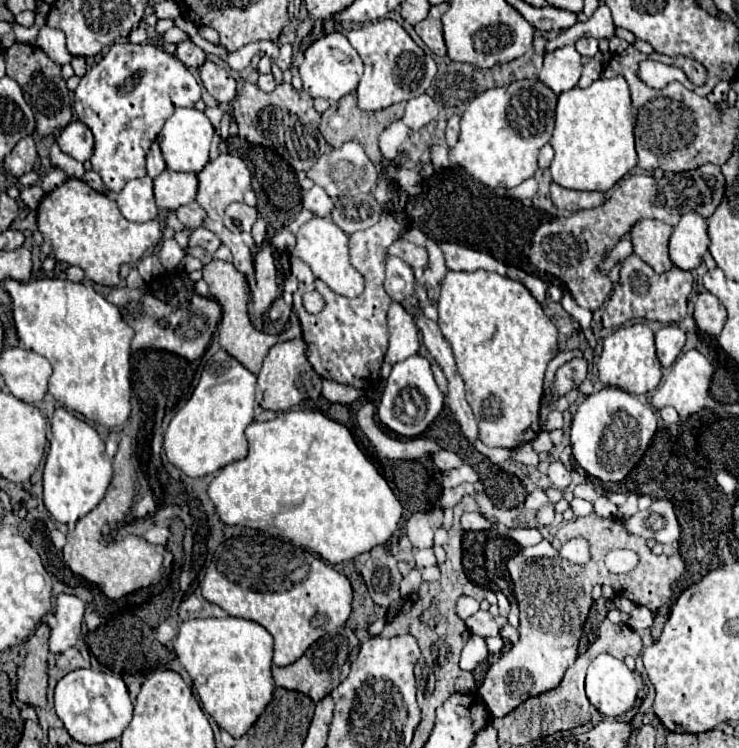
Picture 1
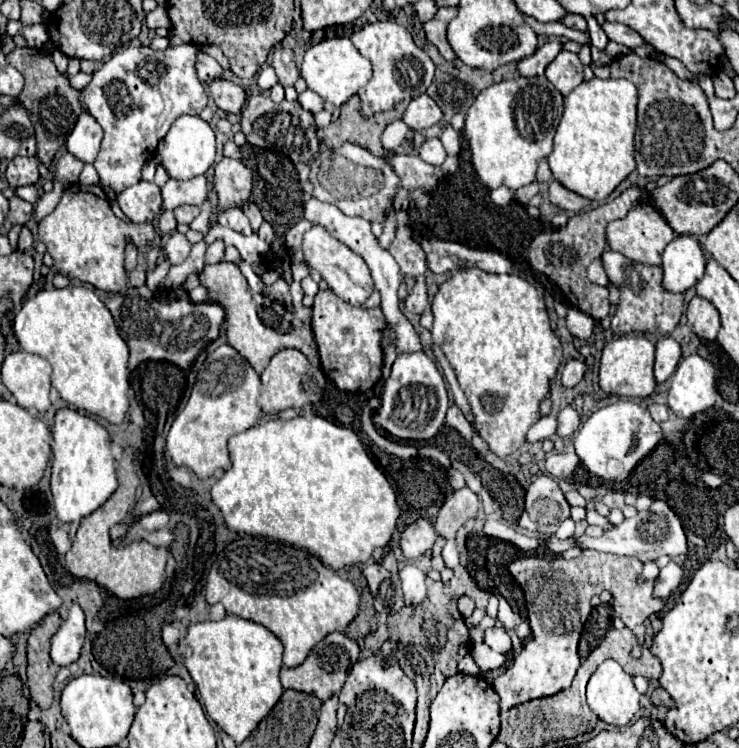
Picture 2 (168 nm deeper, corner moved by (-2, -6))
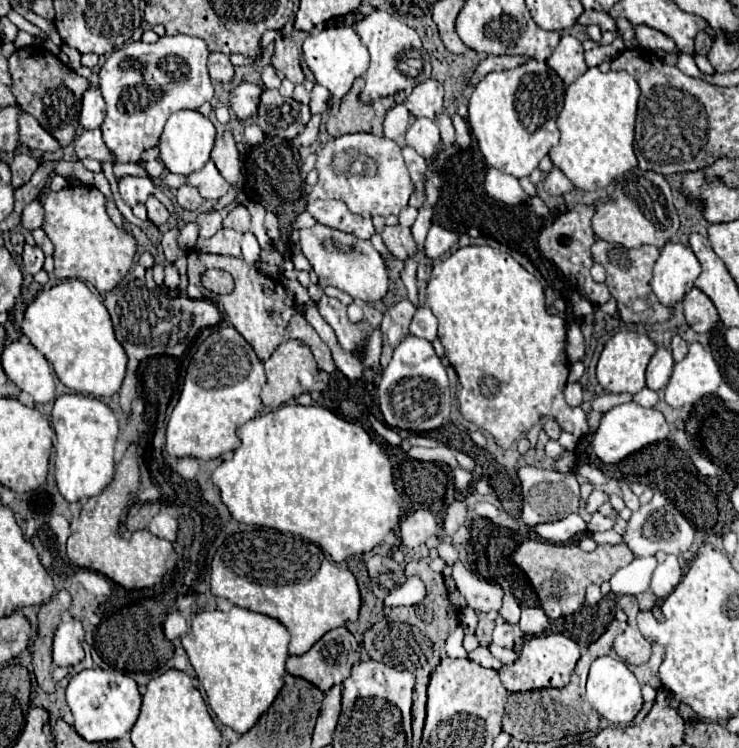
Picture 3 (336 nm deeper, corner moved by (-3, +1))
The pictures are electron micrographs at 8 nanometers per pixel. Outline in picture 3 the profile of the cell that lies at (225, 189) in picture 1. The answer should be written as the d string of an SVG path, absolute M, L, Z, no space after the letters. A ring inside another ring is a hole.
M229 131L219 133L215 139L215 147L211 153L211 161L217 165L217 169L221 171L221 175L231 181L233 185L243 185L245 181L245 173L243 173L243 165L239 161L239 151L235 145L235 139Z

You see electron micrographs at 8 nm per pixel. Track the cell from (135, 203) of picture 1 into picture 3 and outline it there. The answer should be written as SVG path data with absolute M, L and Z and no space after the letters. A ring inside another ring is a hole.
M123 177L119 181L119 195L129 207L135 207L137 203L145 203L149 197L157 197L157 193L159 193L159 189L147 177L145 179Z

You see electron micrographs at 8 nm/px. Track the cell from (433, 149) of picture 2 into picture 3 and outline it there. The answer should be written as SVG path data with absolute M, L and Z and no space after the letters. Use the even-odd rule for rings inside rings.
M417 119L405 133L407 145L413 147L421 157L429 159L435 155L437 145L439 145L439 127L431 119Z

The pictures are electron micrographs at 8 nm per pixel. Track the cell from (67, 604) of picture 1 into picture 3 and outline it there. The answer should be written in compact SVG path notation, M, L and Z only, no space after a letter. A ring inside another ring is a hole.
M65 617L55 633L53 663L61 667L77 665L83 659L83 625L79 619Z

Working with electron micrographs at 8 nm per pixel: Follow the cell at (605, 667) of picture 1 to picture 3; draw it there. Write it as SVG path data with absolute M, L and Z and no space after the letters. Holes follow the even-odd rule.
M599 657L593 661L589 677L587 677L587 701L597 709L601 717L605 717L611 725L627 725L635 719L643 705L641 685L629 667L615 657Z

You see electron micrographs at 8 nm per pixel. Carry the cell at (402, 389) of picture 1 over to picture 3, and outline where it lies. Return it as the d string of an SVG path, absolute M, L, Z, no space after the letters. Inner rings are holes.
M407 335L393 351L377 385L377 403L389 427L423 433L443 425L451 409L451 389L447 371L427 339Z

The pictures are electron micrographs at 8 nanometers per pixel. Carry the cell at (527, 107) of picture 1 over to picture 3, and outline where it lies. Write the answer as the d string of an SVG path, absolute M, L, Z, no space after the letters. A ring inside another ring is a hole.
M531 59L529 63L517 67L517 69L509 69L509 71L501 71L501 73L489 73L483 81L477 83L475 91L469 97L469 127L471 133L475 135L479 149L487 161L489 167L495 169L505 169L505 173L521 179L527 177L537 165L539 161L549 153L549 149L553 145L557 145L559 141L559 131L555 125L555 119L561 113L563 107L563 93L565 93L565 83L561 81L561 77L549 69L545 63Z

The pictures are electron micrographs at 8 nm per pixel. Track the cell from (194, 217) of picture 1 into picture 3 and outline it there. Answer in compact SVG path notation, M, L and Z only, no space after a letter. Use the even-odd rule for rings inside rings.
M183 185L183 187L177 189L175 199L177 199L177 205L179 205L181 209L185 209L185 211L197 211L197 209L201 207L201 203L203 203L201 195L197 193L197 189L187 187L187 185Z

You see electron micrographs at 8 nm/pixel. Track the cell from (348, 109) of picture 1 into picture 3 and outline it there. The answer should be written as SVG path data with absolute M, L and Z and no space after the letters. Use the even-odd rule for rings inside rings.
M357 79L351 91L341 99L339 111L325 119L327 133L331 137L341 137L347 133L373 133L383 137L383 115L385 109L375 105L365 105L359 101L359 93L363 89L363 79Z

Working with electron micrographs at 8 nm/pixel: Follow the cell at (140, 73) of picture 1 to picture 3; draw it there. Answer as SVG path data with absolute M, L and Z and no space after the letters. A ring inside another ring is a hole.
M165 35L157 43L133 41L123 49L113 51L99 71L97 87L107 105L105 123L101 125L103 143L115 157L115 163L137 163L145 149L157 145L171 113L179 109L199 109L205 101L213 99L213 85L207 73L207 55L209 49L205 41L189 35ZM145 89L157 99L149 99L145 105L137 105L133 109L131 99L141 99L147 93Z

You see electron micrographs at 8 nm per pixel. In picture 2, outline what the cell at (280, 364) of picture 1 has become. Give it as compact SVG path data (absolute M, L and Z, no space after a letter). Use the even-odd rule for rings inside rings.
M280 350L262 372L262 386L264 390L260 398L260 410L264 414L278 414L286 408L302 408L304 404L316 404L324 394L326 376L322 370L314 368L300 350Z

